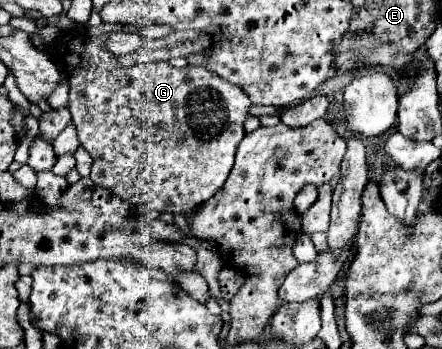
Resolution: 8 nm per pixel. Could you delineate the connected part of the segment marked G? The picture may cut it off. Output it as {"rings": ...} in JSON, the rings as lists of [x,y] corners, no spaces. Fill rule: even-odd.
{"rings":[[[76,29],[74,33],[68,33],[68,35],[62,35],[62,39],[56,43],[58,47],[58,53],[56,53],[56,59],[60,59],[60,67],[64,67],[66,71],[70,69],[72,73],[76,71],[76,77],[70,77],[70,97],[68,97],[68,109],[72,111],[72,119],[76,123],[76,129],[78,129],[78,139],[80,139],[80,145],[90,153],[90,157],[94,159],[94,165],[92,165],[92,173],[90,173],[90,179],[112,191],[114,195],[126,199],[128,203],[132,205],[146,205],[148,209],[154,209],[154,211],[162,211],[162,213],[192,213],[196,211],[196,207],[204,201],[208,201],[226,181],[232,165],[234,165],[234,157],[236,157],[236,149],[238,149],[238,143],[242,141],[242,137],[246,135],[244,131],[244,119],[248,117],[248,107],[250,107],[250,99],[246,97],[246,93],[242,93],[242,89],[238,89],[236,85],[224,81],[222,77],[210,73],[208,69],[204,67],[184,67],[184,69],[176,69],[164,61],[154,61],[154,63],[142,63],[142,65],[134,65],[132,67],[120,67],[114,59],[112,53],[108,53],[106,49],[102,49],[102,41],[106,39],[106,33],[100,35],[100,37],[94,37],[94,39],[88,39],[84,37],[84,29]],[[74,37],[74,45],[66,45],[66,41],[70,41]]]}

